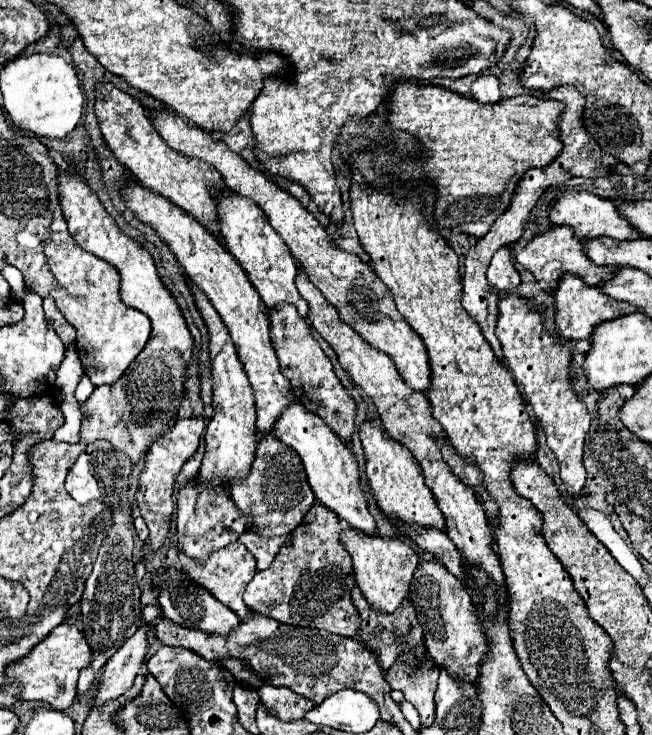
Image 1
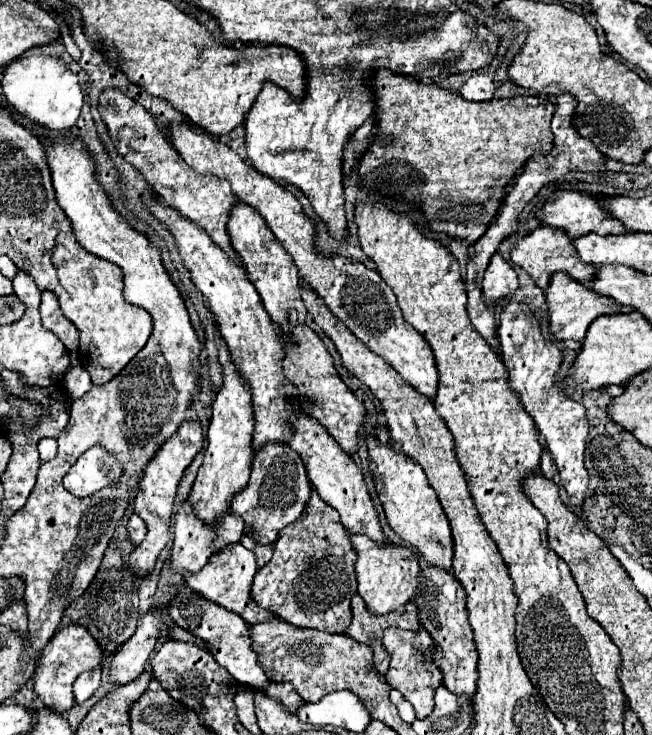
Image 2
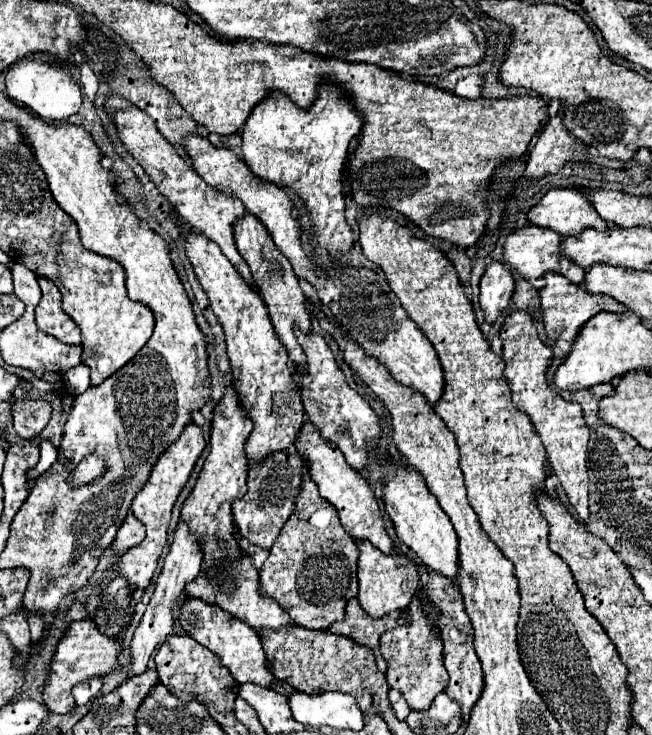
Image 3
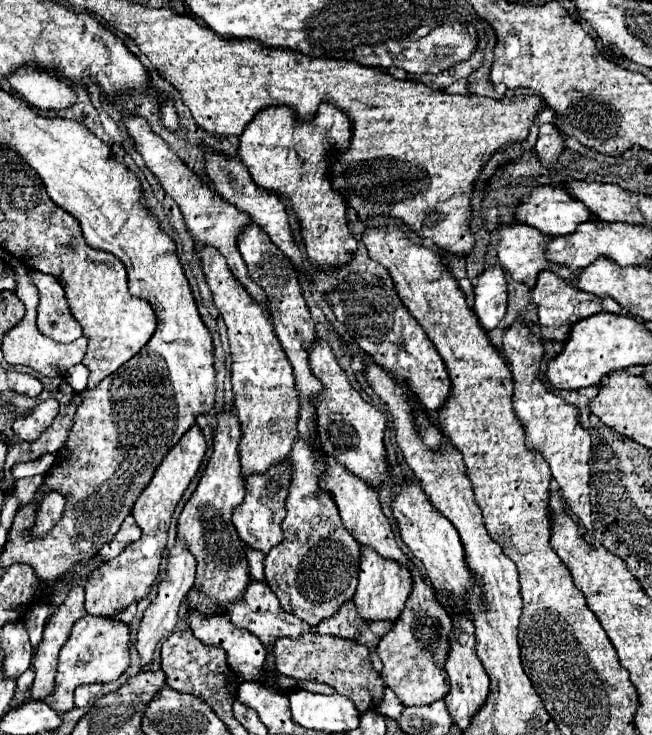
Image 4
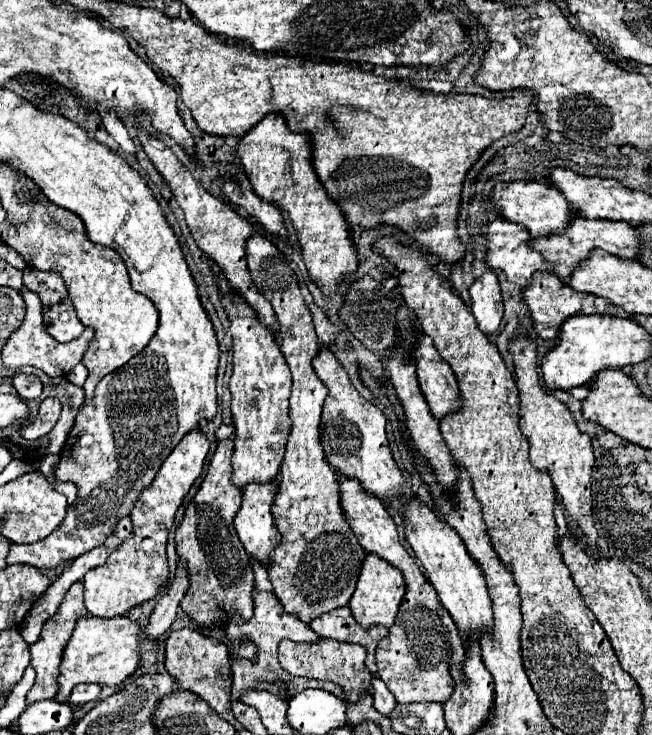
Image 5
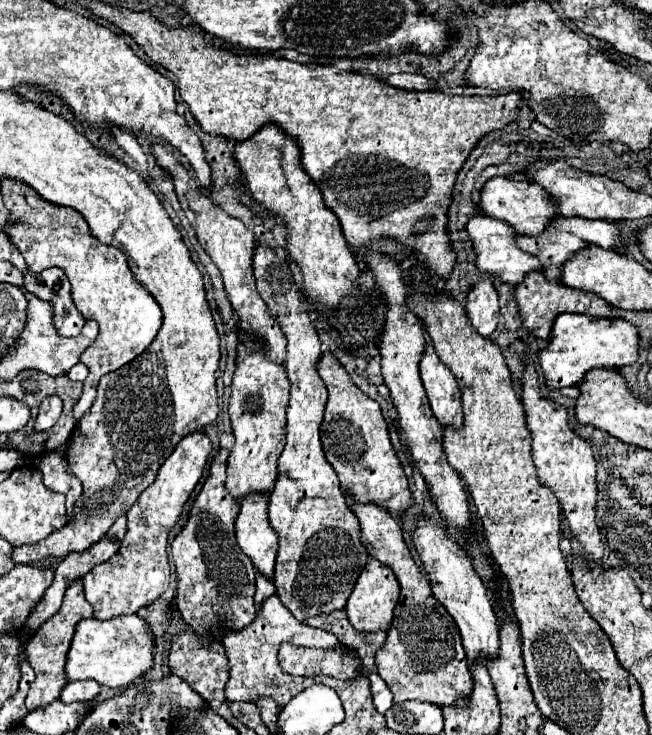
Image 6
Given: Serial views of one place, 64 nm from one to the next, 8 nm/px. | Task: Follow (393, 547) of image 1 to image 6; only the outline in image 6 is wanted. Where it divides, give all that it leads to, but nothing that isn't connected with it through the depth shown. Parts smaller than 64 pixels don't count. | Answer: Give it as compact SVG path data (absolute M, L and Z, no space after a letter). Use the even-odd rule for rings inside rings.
M370 558L344 608L350 624L360 632L378 632L378 630L386 632L392 622L392 612L398 602L398 594L400 594L400 584L398 584L394 572L388 566L380 564L378 560Z

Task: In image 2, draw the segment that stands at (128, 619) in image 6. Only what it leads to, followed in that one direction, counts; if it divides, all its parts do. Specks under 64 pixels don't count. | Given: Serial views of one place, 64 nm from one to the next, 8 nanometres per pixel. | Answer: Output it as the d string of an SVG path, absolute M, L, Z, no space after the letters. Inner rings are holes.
M80 624L64 626L60 632L54 634L54 638L48 642L48 646L42 650L42 656L38 658L38 672L34 674L34 692L52 712L66 714L74 706L72 696L74 680L82 672L102 666L102 662L104 662L104 650L96 642L96 638L88 632L88 628Z

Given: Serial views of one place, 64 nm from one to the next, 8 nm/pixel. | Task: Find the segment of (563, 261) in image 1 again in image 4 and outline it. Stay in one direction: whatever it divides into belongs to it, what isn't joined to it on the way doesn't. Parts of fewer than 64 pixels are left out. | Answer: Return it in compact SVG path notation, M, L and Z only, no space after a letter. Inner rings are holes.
M500 224L496 228L496 232L498 232L498 246L496 246L498 248L498 254L496 254L498 266L504 268L512 276L512 280L528 284L528 288L532 288L532 284L536 284L538 272L550 270L550 268L552 268L552 272L560 274L562 278L574 280L574 276L566 268L558 268L558 264L552 264L546 260L544 240L550 240L550 236L544 236L542 232L536 232L534 228L530 228L526 224Z

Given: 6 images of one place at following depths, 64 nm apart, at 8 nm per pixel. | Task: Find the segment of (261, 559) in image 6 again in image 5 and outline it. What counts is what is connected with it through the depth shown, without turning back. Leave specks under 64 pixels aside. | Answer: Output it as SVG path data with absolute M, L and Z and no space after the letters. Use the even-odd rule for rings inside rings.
M276 476L272 484L248 484L248 488L244 488L242 506L234 518L242 546L264 568L270 566L270 552L280 544L280 532L270 514L278 480L280 478Z

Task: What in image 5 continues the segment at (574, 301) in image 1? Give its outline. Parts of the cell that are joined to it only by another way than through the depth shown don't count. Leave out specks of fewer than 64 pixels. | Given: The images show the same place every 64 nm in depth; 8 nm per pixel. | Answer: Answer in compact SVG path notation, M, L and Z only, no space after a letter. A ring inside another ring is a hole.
M536 272L532 276L530 286L522 290L522 296L530 310L532 326L536 328L536 334L542 340L554 340L558 336L562 320L566 320L568 316L574 316L574 314L612 314L614 316L614 314L618 314L618 308L614 304L610 304L608 300L594 296L594 294L576 292L568 284L564 284L556 276L552 276L550 272Z

